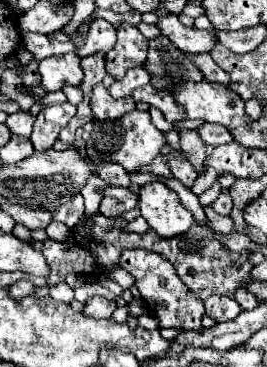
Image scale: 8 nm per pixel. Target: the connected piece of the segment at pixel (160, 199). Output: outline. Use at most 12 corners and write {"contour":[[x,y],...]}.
{"contour":[[161,181],[139,191],[139,209],[161,237],[185,233],[195,221]]}

